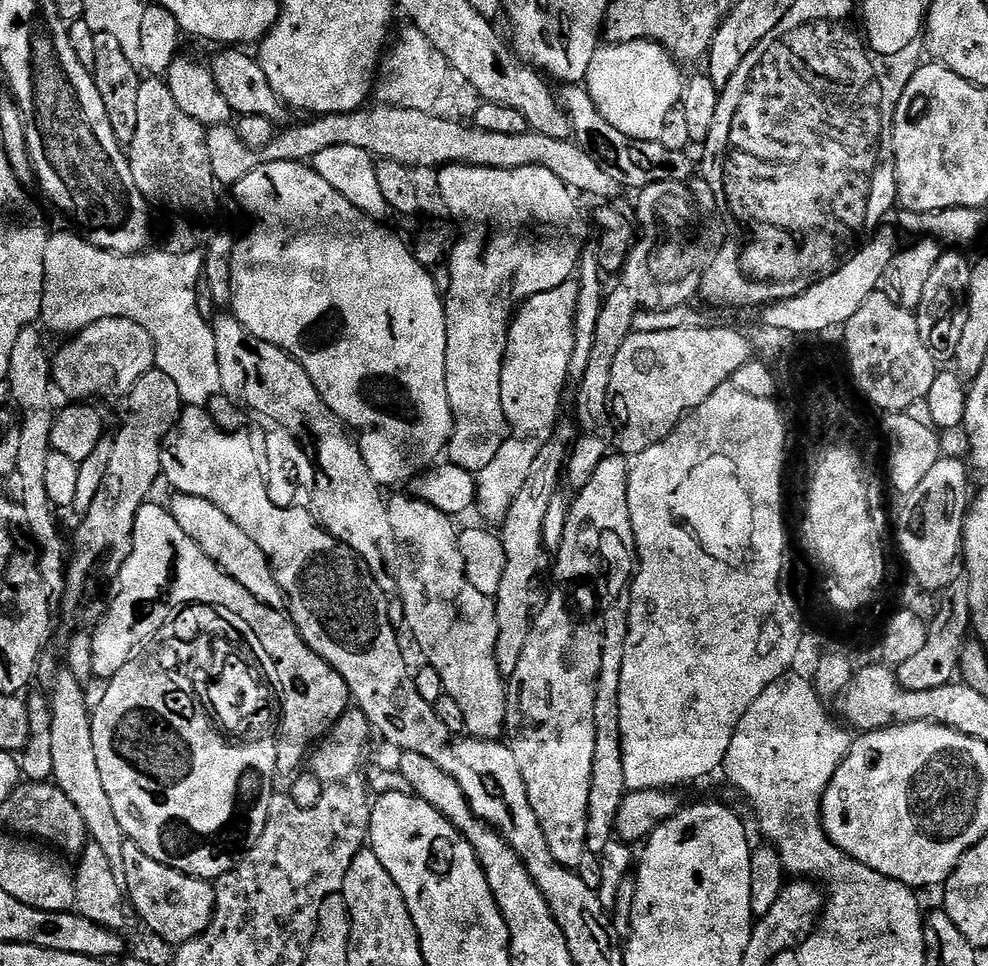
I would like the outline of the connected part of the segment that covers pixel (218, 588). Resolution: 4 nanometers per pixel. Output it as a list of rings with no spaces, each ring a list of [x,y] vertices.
[[[149,502],[138,510],[132,531],[132,549],[120,571],[108,614],[94,628],[93,675],[101,676],[104,682],[116,676],[118,670],[140,652],[137,643],[160,624],[163,609],[179,602],[186,594],[193,600],[226,602],[228,608],[244,620],[242,630],[250,620],[250,634],[243,639],[256,636],[256,644],[264,648],[264,656],[268,656],[268,660],[276,664],[276,672],[280,672],[280,679],[274,684],[284,703],[284,729],[276,740],[276,770],[281,777],[295,777],[313,745],[327,736],[340,717],[349,711],[350,693],[346,682],[300,637],[296,625],[281,609],[267,608],[258,602],[246,586],[238,586],[234,578],[227,576],[211,558],[202,554],[200,547],[186,538],[182,526],[178,526],[165,505],[163,508]]]

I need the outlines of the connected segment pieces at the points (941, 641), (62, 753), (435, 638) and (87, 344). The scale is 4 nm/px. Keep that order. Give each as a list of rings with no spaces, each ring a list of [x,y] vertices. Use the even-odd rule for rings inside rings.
[[[953,575],[943,589],[944,601],[940,609],[927,621],[928,637],[923,649],[914,658],[902,662],[895,669],[896,680],[906,690],[938,690],[938,686],[946,686],[957,679],[960,671],[960,655],[962,646],[970,638],[972,628],[972,603],[968,589],[967,575]]]
[[[62,671],[56,680],[56,689],[50,692],[53,712],[53,756],[54,782],[78,806],[78,814],[82,814],[82,822],[86,822],[86,830],[91,843],[102,846],[102,852],[110,862],[110,870],[114,870],[114,878],[126,885],[126,866],[122,863],[125,835],[118,817],[114,815],[114,806],[110,806],[110,798],[106,795],[106,786],[102,786],[102,774],[98,770],[98,758],[94,755],[94,738],[92,737],[92,712],[88,700],[84,697],[85,685],[74,678],[72,671]]]
[[[411,494],[396,496],[387,501],[390,514],[390,526],[394,530],[394,542],[398,542],[400,555],[400,582],[398,597],[404,603],[404,616],[408,619],[408,628],[416,635],[422,647],[428,648],[430,666],[438,670],[444,683],[444,691],[458,706],[462,706],[464,727],[467,735],[477,740],[499,741],[506,732],[508,719],[508,689],[506,677],[499,670],[496,657],[499,626],[496,617],[496,605],[493,597],[478,594],[466,578],[466,566],[462,562],[462,550],[458,543],[458,533],[451,526],[451,518],[434,510],[426,502],[417,500]]]
[[[102,318],[71,337],[72,340],[52,362],[52,382],[61,388],[72,402],[88,402],[91,396],[124,398],[136,382],[156,368],[156,347],[138,326],[126,318]]]

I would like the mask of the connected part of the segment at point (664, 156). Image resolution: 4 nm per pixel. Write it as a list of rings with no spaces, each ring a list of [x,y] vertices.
[[[564,86],[558,92],[558,99],[564,112],[570,118],[570,126],[572,127],[572,136],[576,144],[586,152],[605,171],[606,174],[614,178],[616,183],[620,184],[621,189],[639,190],[646,186],[654,186],[654,182],[662,182],[663,184],[688,184],[693,179],[692,160],[688,157],[687,151],[679,152],[678,150],[666,150],[666,146],[662,146],[659,140],[631,140],[626,134],[622,134],[622,130],[614,130],[614,126],[610,126],[610,122],[606,122],[606,118],[602,118],[602,114],[598,110],[598,106],[594,102],[594,98],[584,86]]]

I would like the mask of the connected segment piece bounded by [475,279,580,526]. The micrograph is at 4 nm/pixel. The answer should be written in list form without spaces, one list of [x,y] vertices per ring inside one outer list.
[[[575,279],[567,280],[562,282],[562,286],[554,286],[554,290],[534,294],[529,300],[523,301],[508,329],[500,401],[510,431],[494,462],[490,462],[486,470],[475,473],[476,504],[489,525],[502,525],[507,512],[514,506],[519,490],[529,477],[530,466],[542,446],[553,439],[553,433],[558,427],[564,383],[570,380],[568,367],[574,354],[579,306],[579,283]]]

